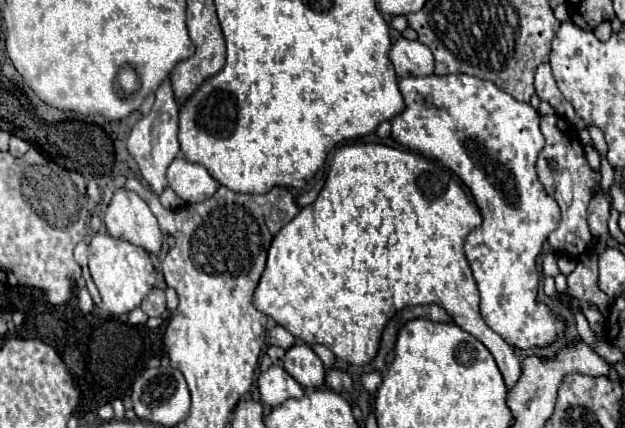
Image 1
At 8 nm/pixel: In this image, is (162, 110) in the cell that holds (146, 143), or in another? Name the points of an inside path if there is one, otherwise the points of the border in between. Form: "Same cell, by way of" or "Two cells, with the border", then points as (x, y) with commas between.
Same cell, by way of (145, 125)

